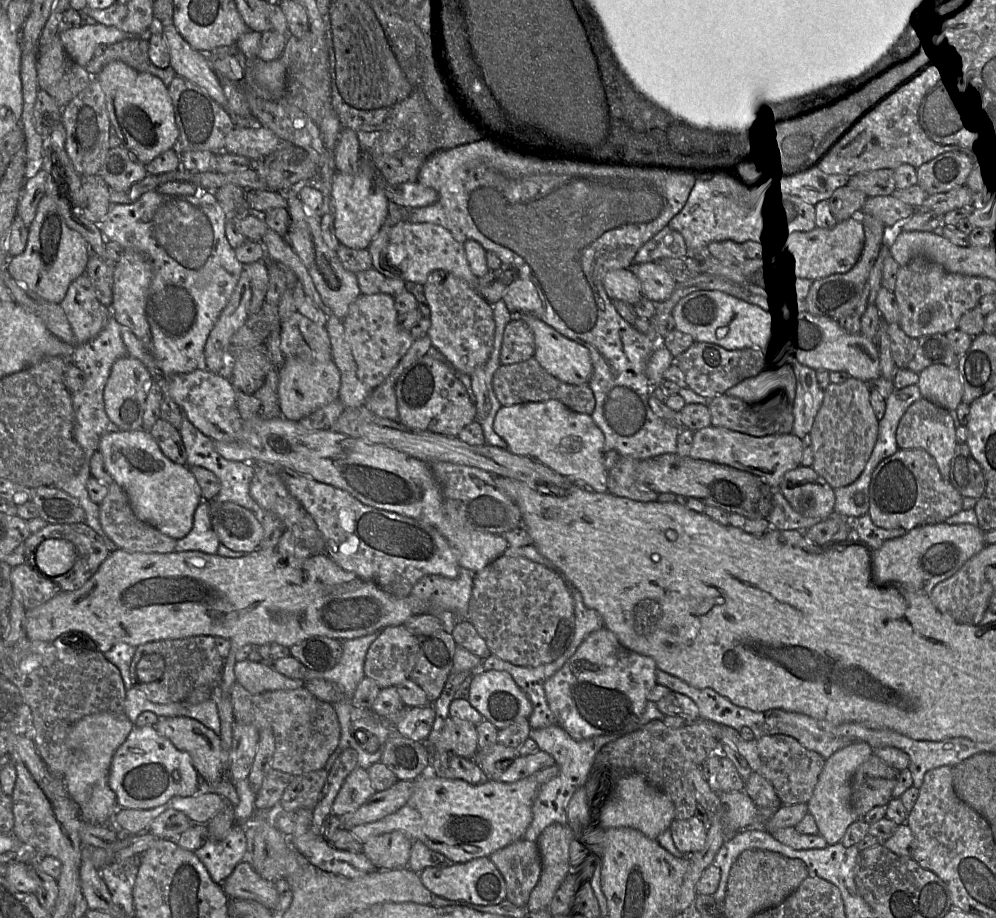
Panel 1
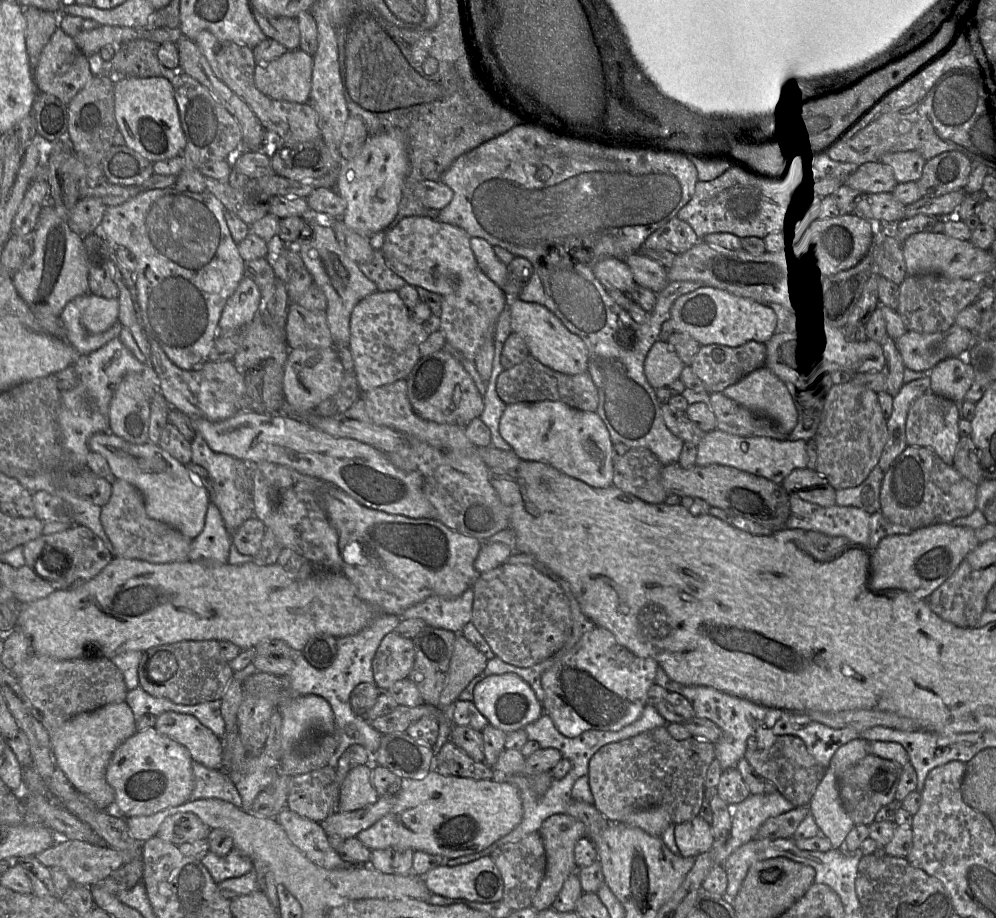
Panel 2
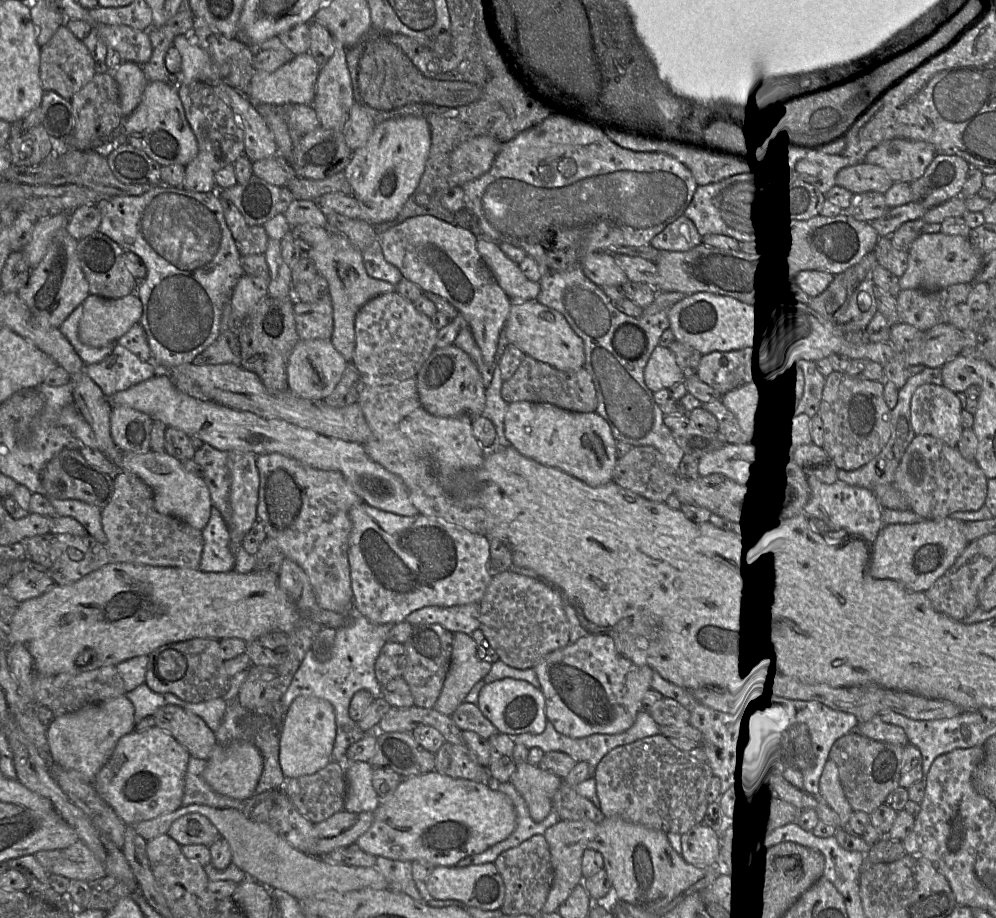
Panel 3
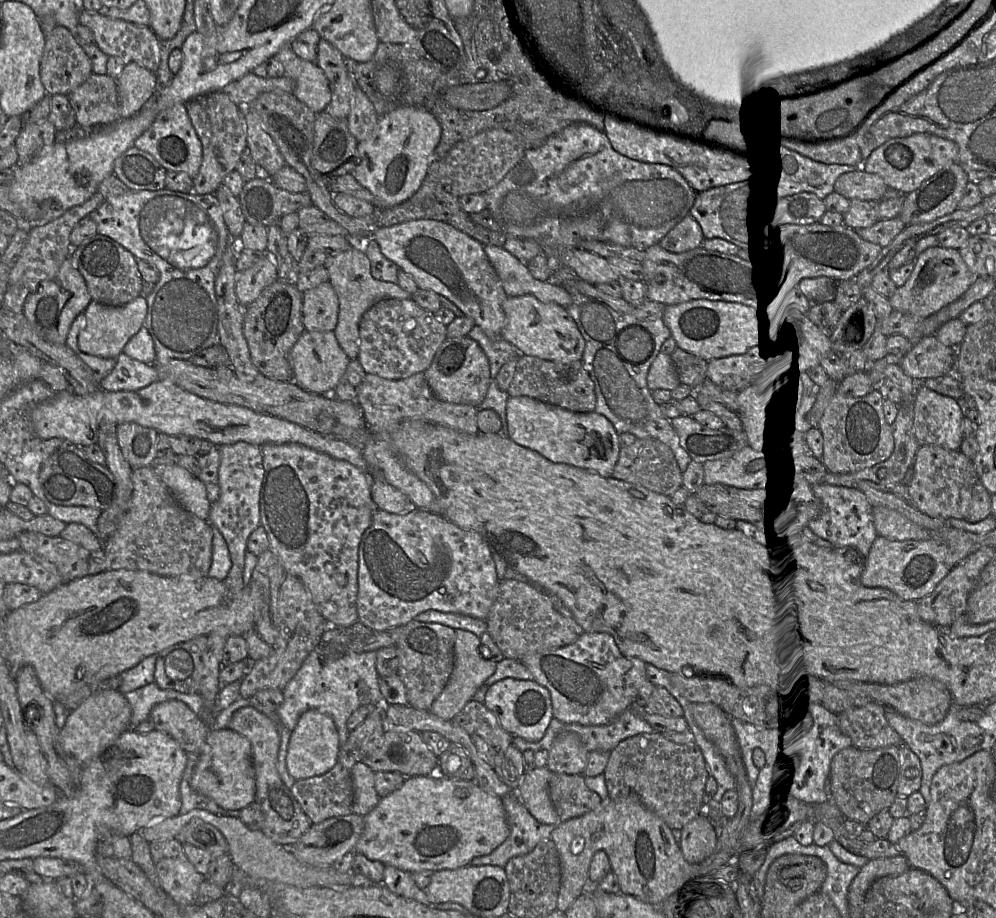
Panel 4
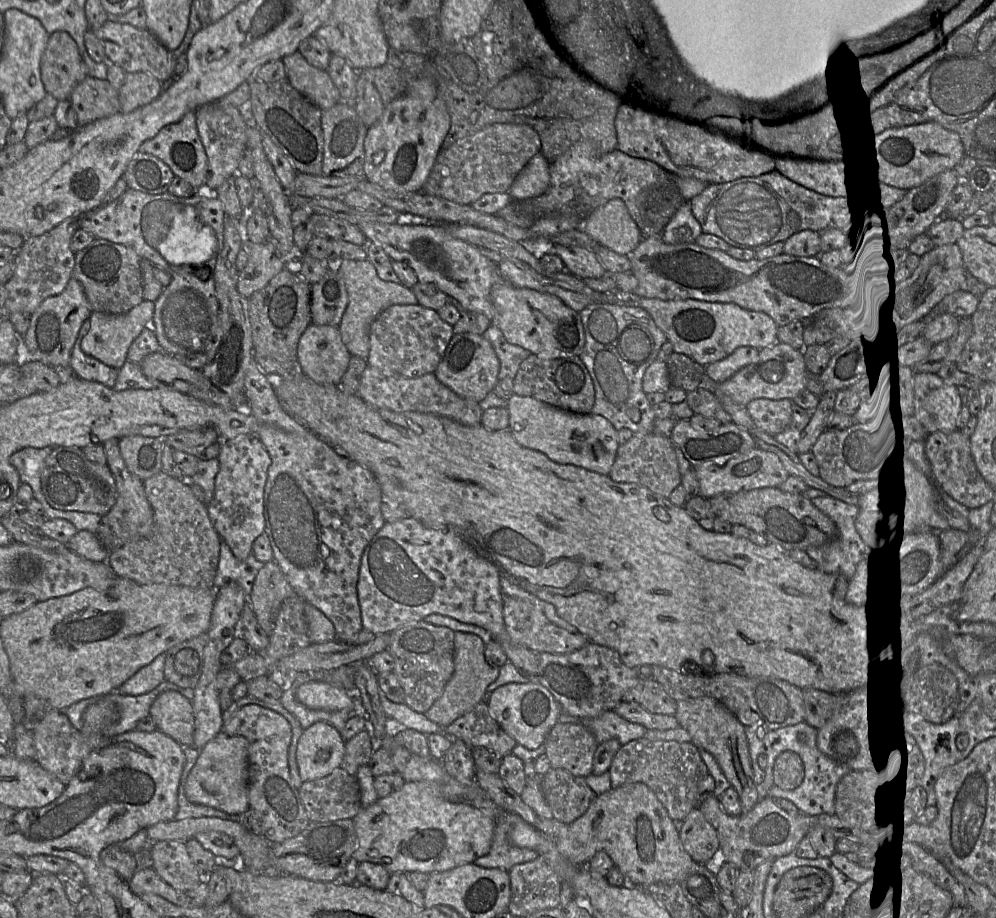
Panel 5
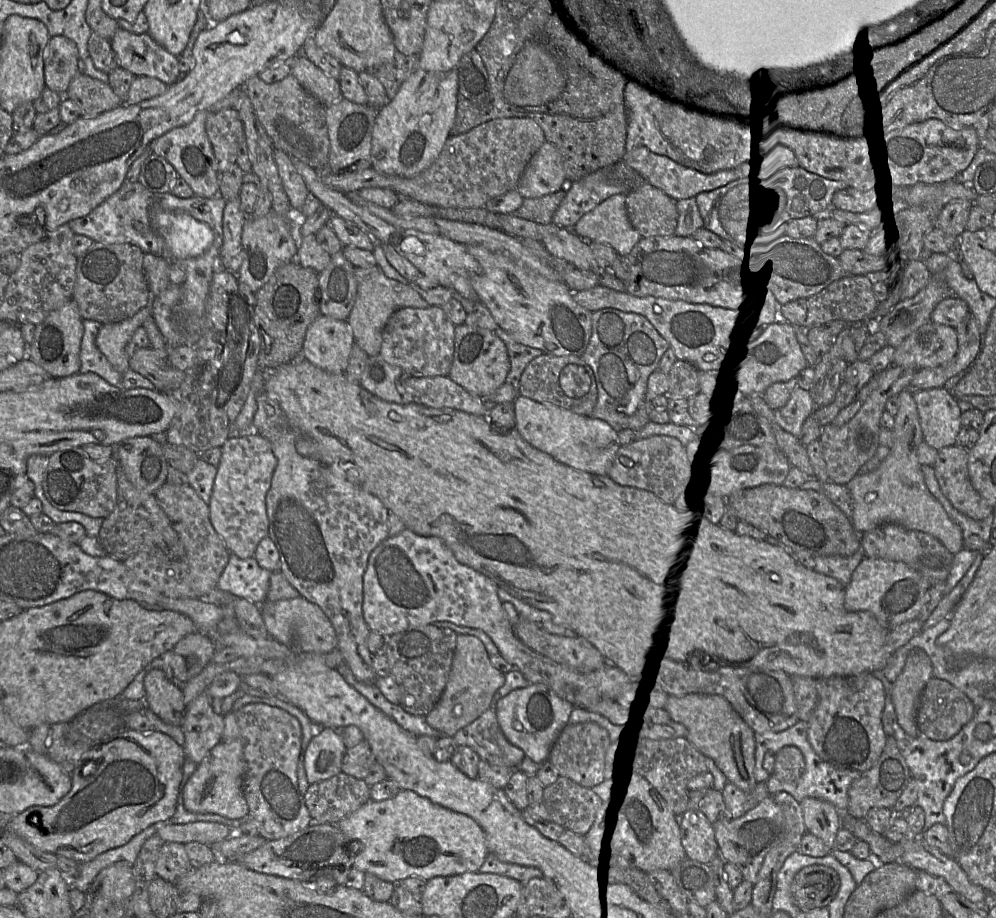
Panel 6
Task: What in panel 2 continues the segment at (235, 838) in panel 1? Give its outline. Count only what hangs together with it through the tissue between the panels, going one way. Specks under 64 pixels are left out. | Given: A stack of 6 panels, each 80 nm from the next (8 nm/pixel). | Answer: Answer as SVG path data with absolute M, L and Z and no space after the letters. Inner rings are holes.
M232 849L226 856L220 857L211 850L201 860L216 884L225 879L240 877L253 870L250 858Z

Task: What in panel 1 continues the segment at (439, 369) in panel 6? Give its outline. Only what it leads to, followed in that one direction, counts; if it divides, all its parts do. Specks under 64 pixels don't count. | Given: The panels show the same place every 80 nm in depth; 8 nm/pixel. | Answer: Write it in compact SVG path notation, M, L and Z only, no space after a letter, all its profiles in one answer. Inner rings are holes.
M389 294L360 295L343 320L346 341L357 365L358 378L369 388L379 387L406 354L415 339L398 325L395 298Z

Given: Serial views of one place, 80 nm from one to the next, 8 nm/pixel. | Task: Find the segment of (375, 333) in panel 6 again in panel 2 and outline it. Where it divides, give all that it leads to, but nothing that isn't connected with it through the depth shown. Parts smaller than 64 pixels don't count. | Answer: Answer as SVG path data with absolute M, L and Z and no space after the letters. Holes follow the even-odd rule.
M315 216L315 219L305 220L312 228L311 236L289 244L295 244L305 267L312 275L313 282L322 289L327 298L327 321L334 347L349 347L352 310L360 300L376 292L377 286L363 274L359 265L342 250L331 227L330 218L320 219L320 217Z

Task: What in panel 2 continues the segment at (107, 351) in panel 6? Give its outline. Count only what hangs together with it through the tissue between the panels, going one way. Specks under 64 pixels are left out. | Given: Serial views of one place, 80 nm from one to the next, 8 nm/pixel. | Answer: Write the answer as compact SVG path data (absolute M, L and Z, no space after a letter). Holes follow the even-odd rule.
M90 294L89 304L83 314L83 325L93 334L105 332L118 322L119 301Z

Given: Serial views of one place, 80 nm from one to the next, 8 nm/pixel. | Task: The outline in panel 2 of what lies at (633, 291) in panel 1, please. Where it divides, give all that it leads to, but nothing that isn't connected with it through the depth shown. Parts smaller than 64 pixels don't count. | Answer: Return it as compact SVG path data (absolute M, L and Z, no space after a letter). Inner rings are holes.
M606 258L593 267L593 274L607 290L619 290L629 293L636 285L629 266L621 259Z

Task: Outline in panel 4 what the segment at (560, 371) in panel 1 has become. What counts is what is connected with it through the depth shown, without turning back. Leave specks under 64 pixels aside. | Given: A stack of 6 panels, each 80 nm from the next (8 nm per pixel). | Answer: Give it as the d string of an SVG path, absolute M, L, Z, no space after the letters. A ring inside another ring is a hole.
M523 295L507 297L502 304L502 308L505 313L505 324L501 331L501 337L515 346L520 354L562 363L571 363L582 359L585 340L564 307L554 302L540 302L532 295Z

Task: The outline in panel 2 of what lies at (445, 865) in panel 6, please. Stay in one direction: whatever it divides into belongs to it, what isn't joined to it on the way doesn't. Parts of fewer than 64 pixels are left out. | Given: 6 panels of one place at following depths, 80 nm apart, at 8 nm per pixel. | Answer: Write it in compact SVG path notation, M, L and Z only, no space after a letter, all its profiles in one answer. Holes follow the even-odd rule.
M435 770L416 779L402 779L391 810L371 827L362 830L356 838L368 849L388 847L423 851L428 854L455 859L487 849L509 834L522 821L523 807L519 790L514 785L496 780L493 772L490 780L474 780L456 776L444 776Z

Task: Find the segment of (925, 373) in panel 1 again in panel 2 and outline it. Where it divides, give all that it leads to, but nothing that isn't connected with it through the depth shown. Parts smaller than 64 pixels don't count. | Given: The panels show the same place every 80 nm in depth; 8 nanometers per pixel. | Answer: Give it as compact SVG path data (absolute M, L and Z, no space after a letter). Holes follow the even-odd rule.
M964 356L947 357L926 374L930 376L929 391L958 404L964 401L975 378L973 367Z

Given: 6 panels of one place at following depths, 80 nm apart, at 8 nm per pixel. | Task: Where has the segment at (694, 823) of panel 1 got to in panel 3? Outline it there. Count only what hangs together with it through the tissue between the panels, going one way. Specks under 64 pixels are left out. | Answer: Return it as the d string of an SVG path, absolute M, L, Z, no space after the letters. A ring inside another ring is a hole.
M702 822L681 835L681 856L697 867L712 865L719 855L717 832Z

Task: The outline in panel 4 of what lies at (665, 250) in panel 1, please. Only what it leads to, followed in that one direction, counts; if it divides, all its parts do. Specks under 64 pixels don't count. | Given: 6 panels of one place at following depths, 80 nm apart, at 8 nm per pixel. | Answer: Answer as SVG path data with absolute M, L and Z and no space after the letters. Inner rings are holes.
M687 214L658 244L669 252L682 253L701 247L703 239L700 225L690 214Z

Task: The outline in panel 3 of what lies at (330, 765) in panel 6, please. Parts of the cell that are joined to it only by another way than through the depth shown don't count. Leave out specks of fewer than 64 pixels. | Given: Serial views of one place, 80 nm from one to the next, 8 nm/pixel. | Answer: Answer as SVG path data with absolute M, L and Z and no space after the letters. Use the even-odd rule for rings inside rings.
M299 696L284 714L279 734L279 764L285 778L311 775L331 762L336 738L334 708L327 700L315 696Z

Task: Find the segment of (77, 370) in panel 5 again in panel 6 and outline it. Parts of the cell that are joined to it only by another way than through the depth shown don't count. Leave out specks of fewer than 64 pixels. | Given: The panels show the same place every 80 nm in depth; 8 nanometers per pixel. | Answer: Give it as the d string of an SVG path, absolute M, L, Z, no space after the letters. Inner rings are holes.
M83 319L82 322L84 332L80 349L81 367L78 373L95 373L110 385L122 389L122 374L112 367L95 343L102 324L89 319Z

